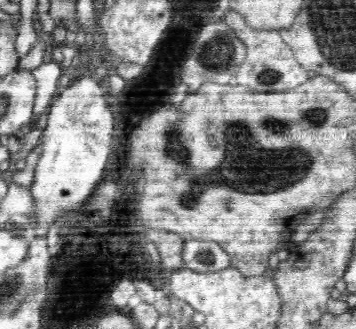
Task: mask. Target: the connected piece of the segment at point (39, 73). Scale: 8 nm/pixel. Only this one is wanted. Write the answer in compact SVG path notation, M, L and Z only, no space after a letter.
M45 62L39 68L35 68L33 75L36 81L36 100L33 108L31 123L36 122L40 114L47 111L51 100L59 90L59 78L62 76L62 69L57 62Z

